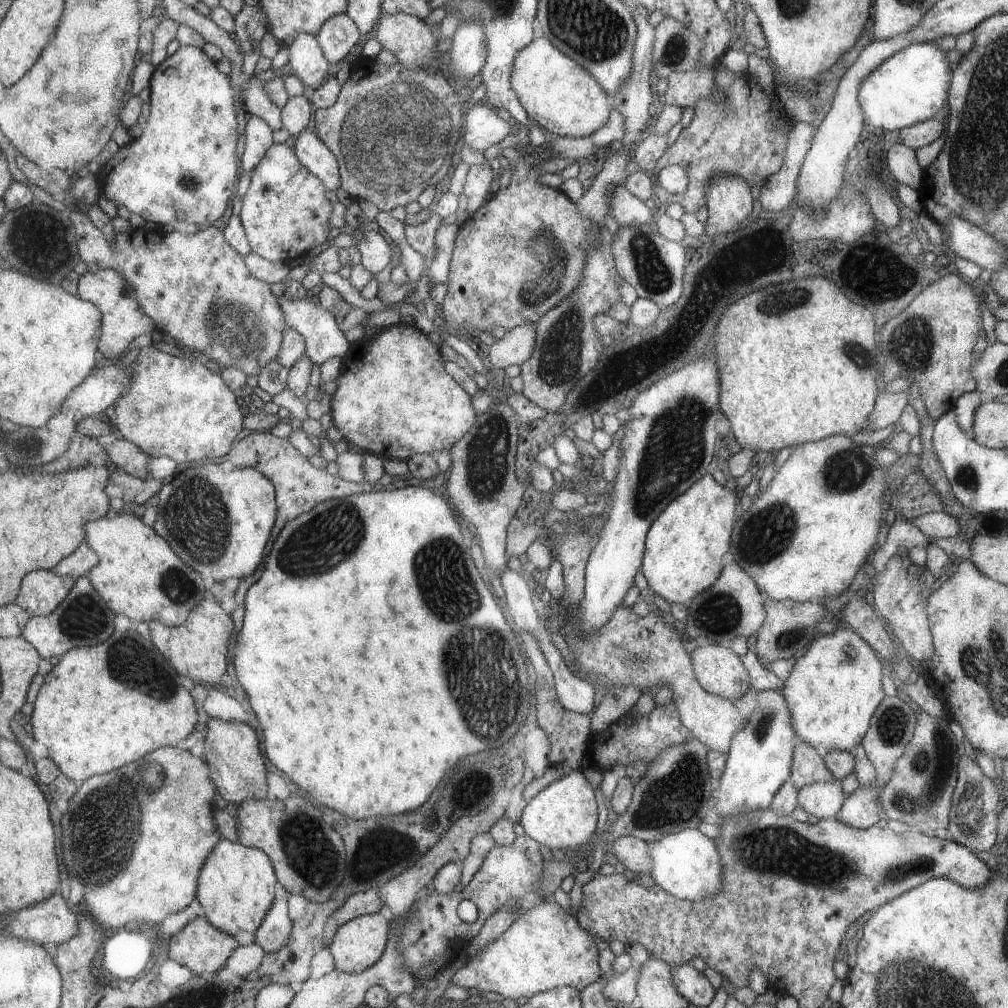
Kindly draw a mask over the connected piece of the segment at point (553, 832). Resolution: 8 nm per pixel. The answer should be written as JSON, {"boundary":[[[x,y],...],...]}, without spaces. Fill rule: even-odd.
{"boundary":[[[581,768],[566,770],[565,775],[535,793],[522,810],[519,823],[523,827],[524,835],[541,846],[547,846],[552,853],[555,850],[577,850],[575,846],[590,842],[589,838],[594,834],[597,802],[591,790],[592,786],[582,771]]]}

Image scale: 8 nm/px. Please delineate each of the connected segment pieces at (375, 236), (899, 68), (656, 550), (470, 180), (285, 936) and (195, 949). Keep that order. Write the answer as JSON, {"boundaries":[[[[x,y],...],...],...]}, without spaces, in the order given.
{"boundaries":[[[[364,230],[363,234],[353,244],[360,252],[360,263],[365,270],[373,276],[379,270],[385,268],[385,264],[391,260],[389,244],[379,232]]],[[[931,41],[915,43],[894,52],[862,79],[857,100],[868,136],[874,129],[900,131],[938,116],[943,102],[948,100],[952,70],[956,67],[945,59],[944,52]]],[[[711,473],[673,499],[648,528],[644,540],[641,570],[648,587],[669,604],[684,603],[711,587],[722,571],[721,556],[730,547],[733,514],[733,493],[715,482]]],[[[489,164],[470,165],[466,173],[462,193],[467,197],[466,212],[475,212],[489,196],[491,182],[491,167]]],[[[275,899],[269,907],[263,922],[254,932],[254,942],[259,945],[265,953],[279,950],[291,937],[294,923],[288,917],[288,906],[285,900]]],[[[205,916],[192,918],[183,928],[175,933],[169,939],[169,958],[173,962],[177,962],[181,966],[186,966],[190,971],[193,971],[195,975],[201,974],[201,972],[214,972],[223,970],[223,964],[229,958],[229,955],[237,943],[233,936],[221,932],[220,929],[216,929]]]]}

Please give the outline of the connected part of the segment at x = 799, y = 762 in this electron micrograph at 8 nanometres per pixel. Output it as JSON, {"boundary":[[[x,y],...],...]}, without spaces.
{"boundary":[[[799,740],[792,758],[792,772],[788,776],[799,790],[802,786],[835,780],[825,766],[820,752]]]}

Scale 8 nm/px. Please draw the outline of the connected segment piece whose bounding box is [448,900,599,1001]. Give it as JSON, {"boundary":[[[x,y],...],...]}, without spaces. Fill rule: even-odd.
{"boundary":[[[548,900],[530,908],[523,916],[513,920],[505,932],[488,943],[477,956],[466,958],[465,965],[455,971],[449,978],[448,984],[455,984],[464,989],[475,988],[479,994],[495,992],[495,994],[501,994],[503,998],[516,1001],[521,996],[529,998],[555,987],[568,986],[580,991],[597,978],[599,978],[599,966],[597,966],[597,946],[593,938],[580,927],[575,916],[561,909],[552,900]]]}

